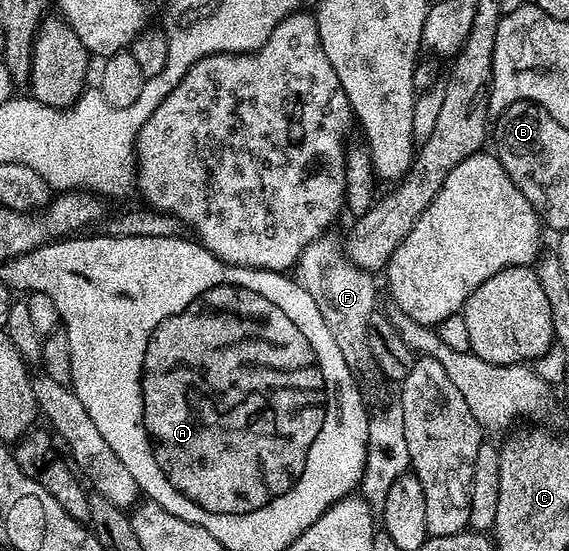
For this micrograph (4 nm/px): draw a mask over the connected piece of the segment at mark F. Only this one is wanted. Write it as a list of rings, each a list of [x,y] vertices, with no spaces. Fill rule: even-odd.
[[[326,233],[303,249],[295,264],[295,279],[309,294],[311,301],[315,301],[319,313],[323,313],[323,321],[327,321],[327,329],[331,329],[331,337],[335,337],[335,345],[339,345],[349,370],[360,373],[374,366],[367,333],[368,319],[379,307],[377,287],[373,284],[374,276],[346,258],[342,244],[338,240],[336,243],[331,236]]]

